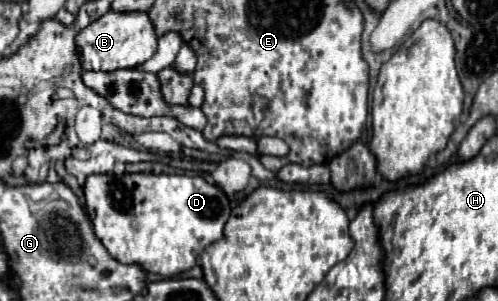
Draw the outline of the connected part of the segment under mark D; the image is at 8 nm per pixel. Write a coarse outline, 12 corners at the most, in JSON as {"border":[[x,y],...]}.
{"border":[[88,176],[94,234],[172,278],[222,238],[228,196],[202,176]]}

